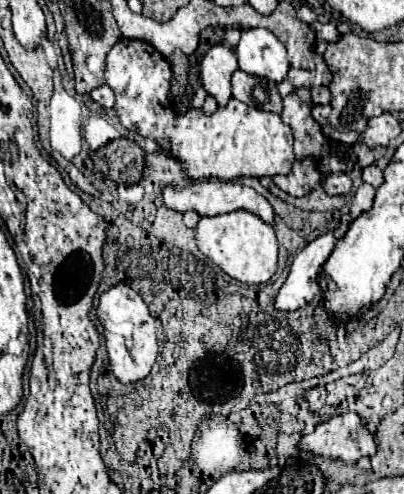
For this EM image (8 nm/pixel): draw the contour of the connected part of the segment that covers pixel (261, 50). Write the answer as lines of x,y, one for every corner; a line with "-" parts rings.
266,28
244,30
236,46
236,56
242,72
276,84
284,82
290,70
284,44

